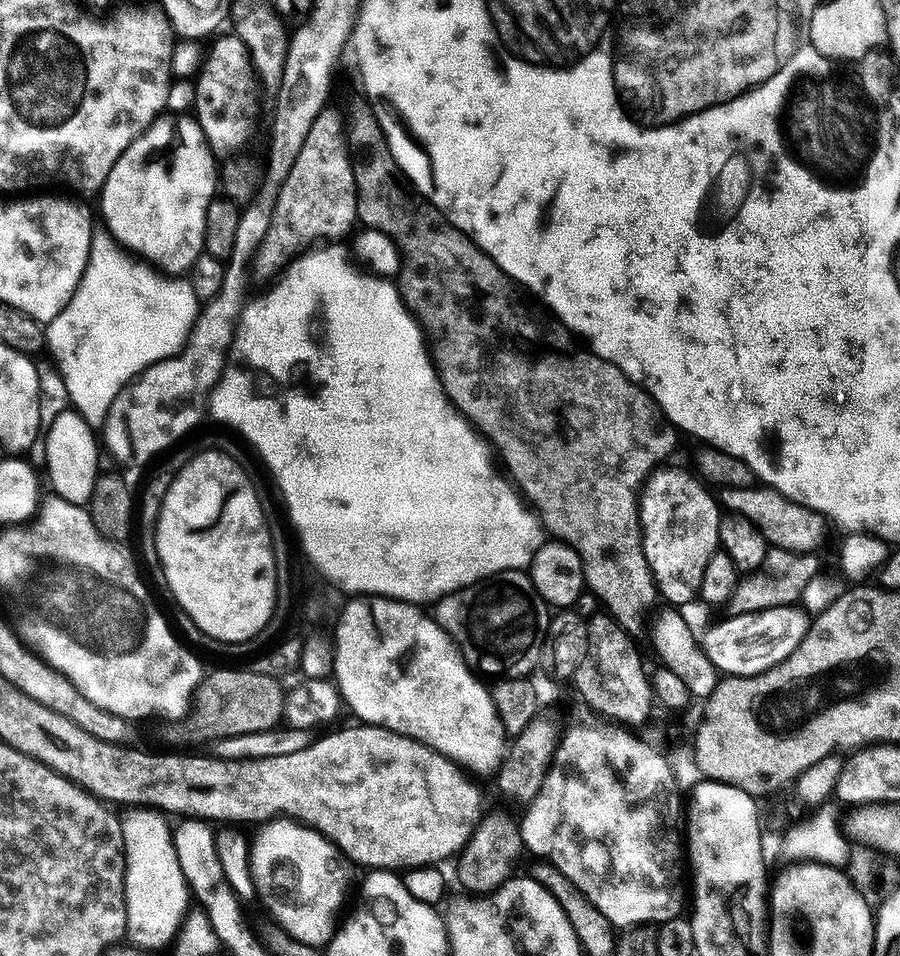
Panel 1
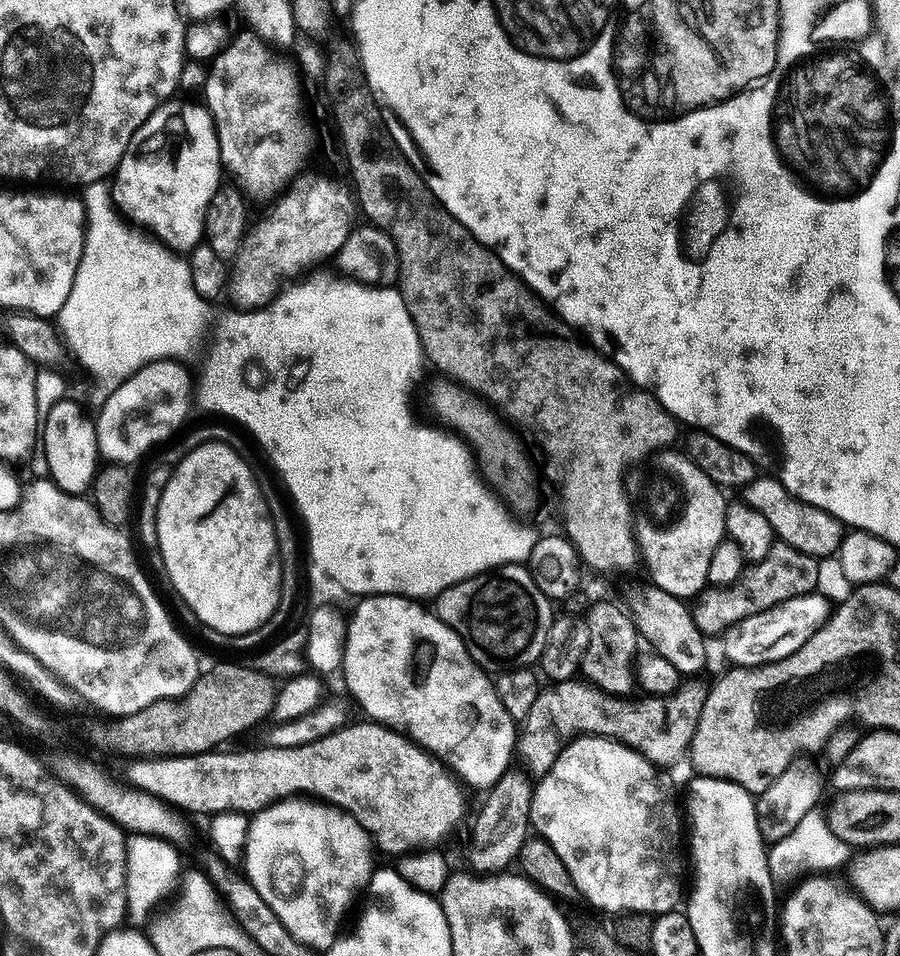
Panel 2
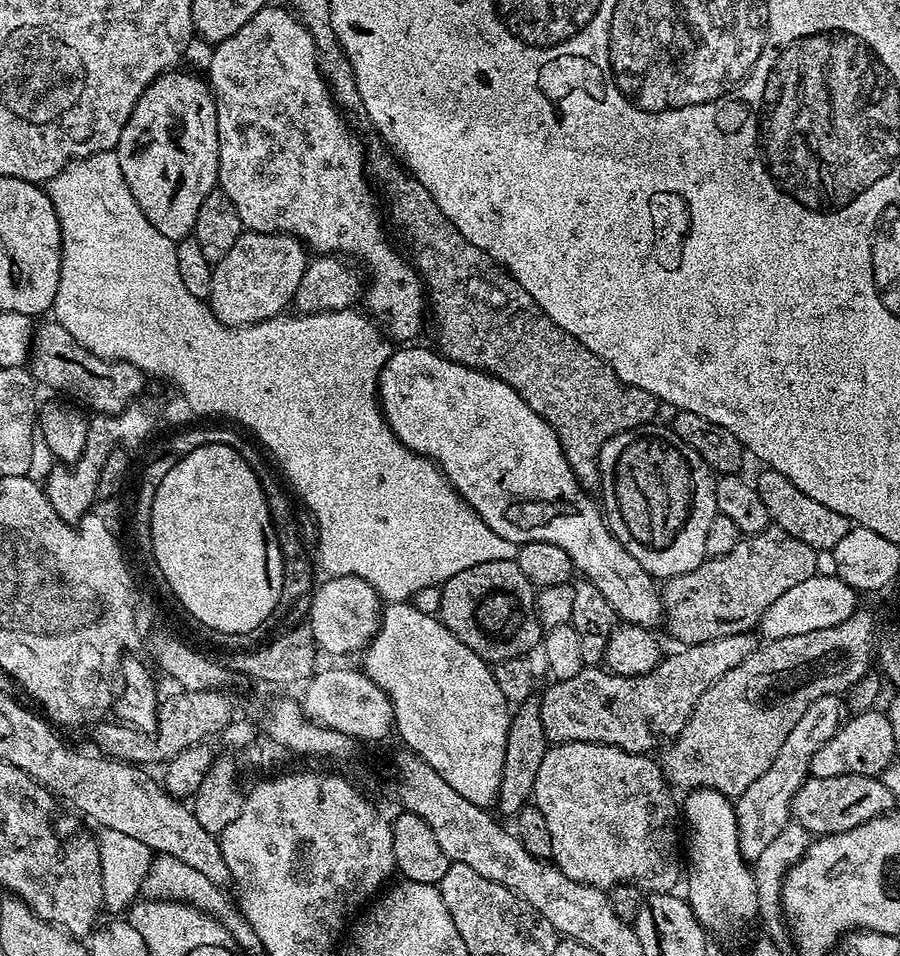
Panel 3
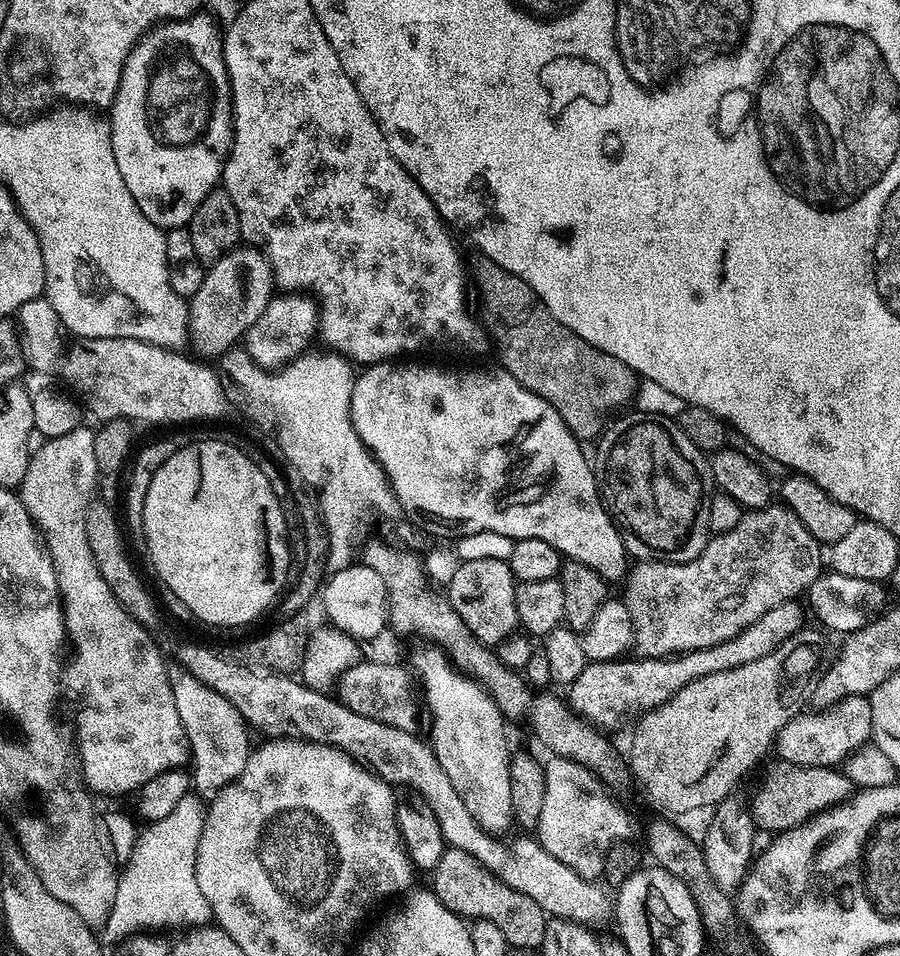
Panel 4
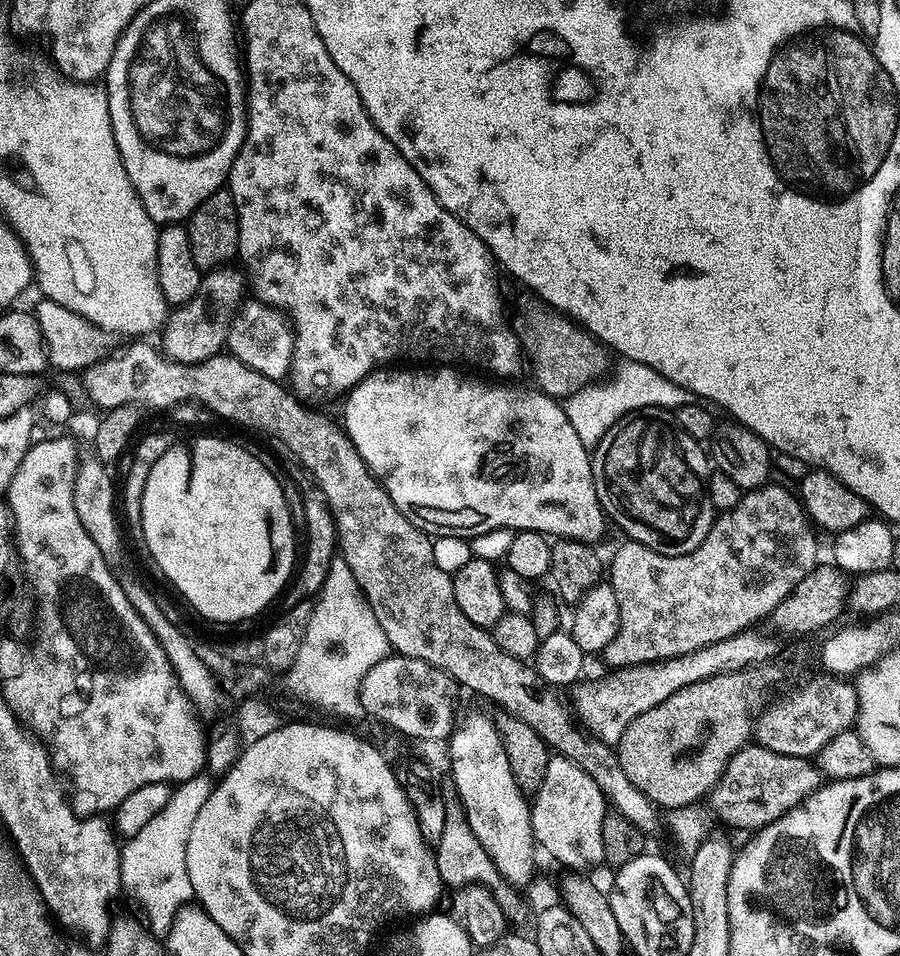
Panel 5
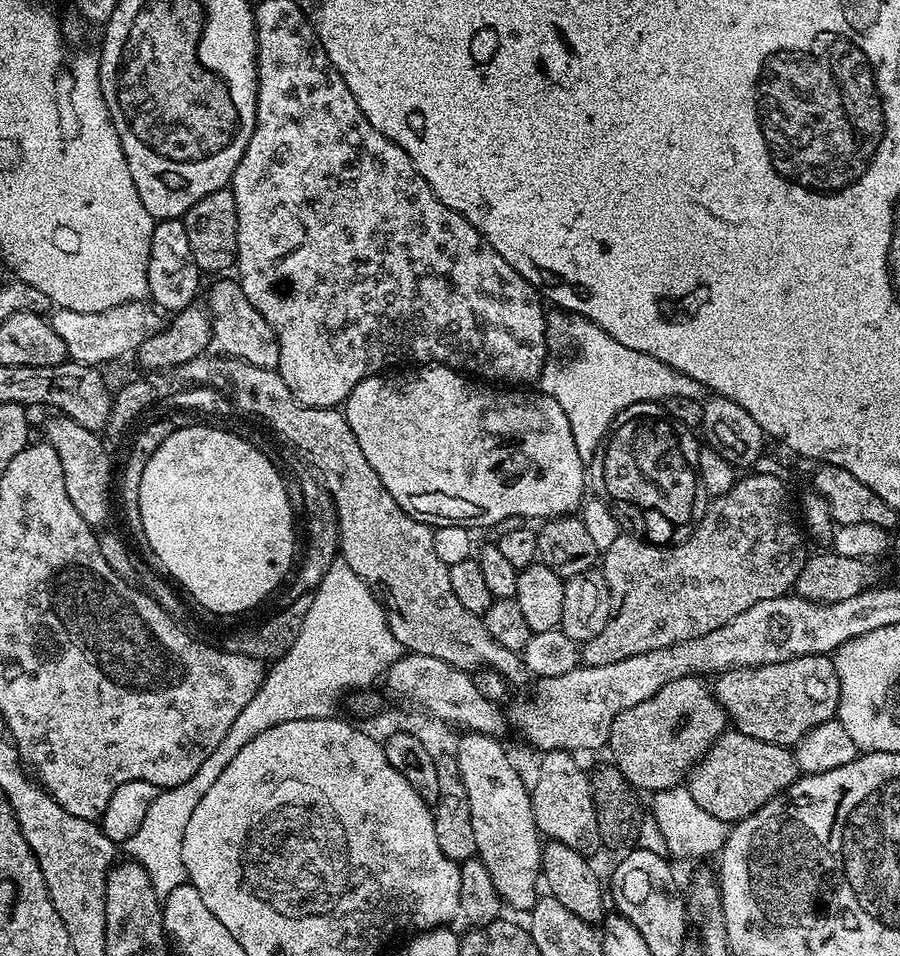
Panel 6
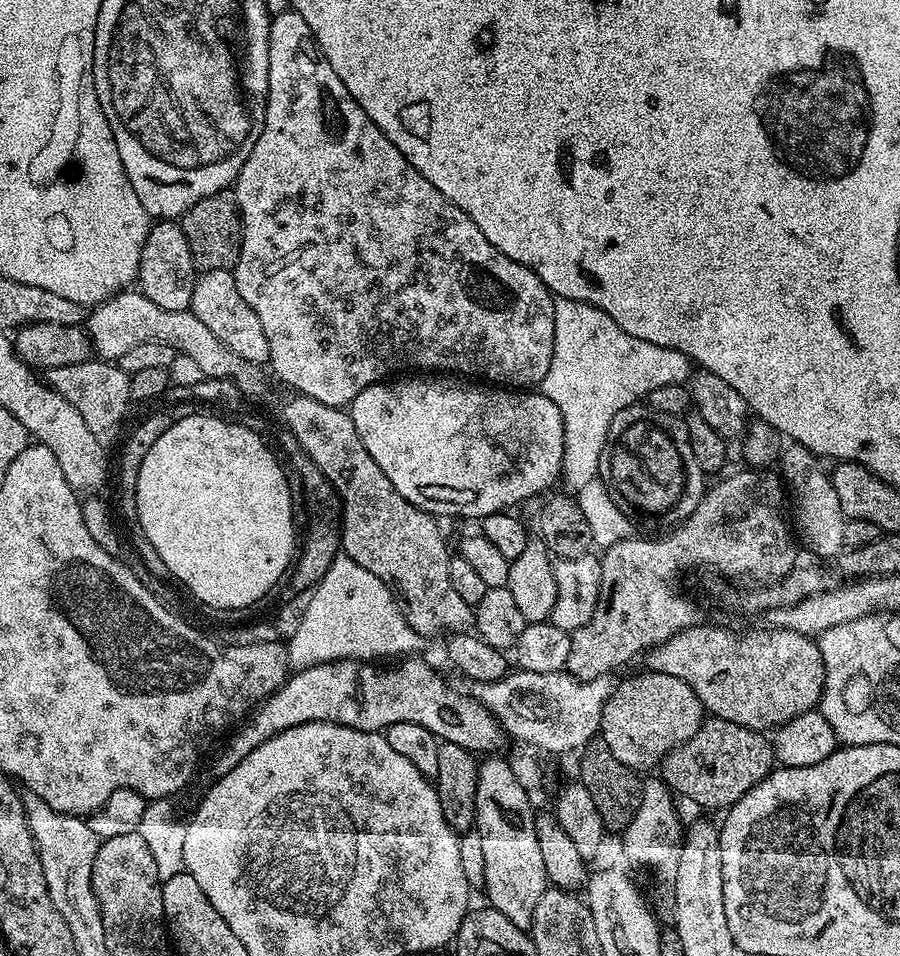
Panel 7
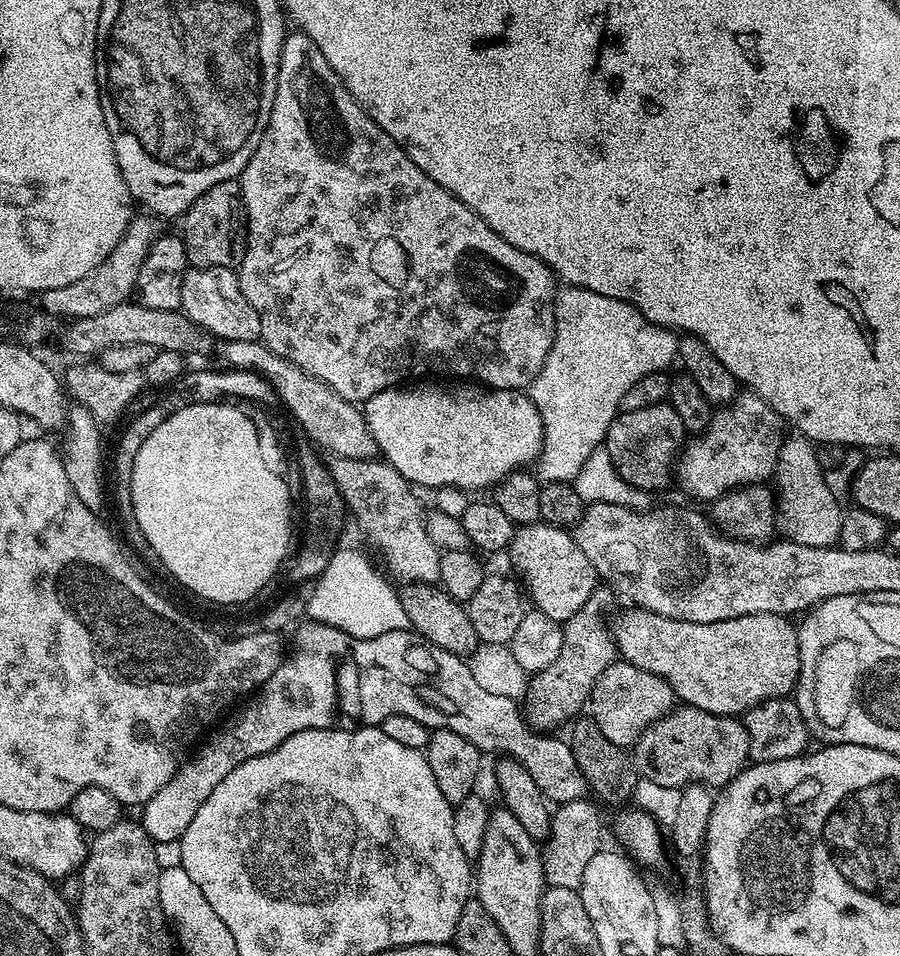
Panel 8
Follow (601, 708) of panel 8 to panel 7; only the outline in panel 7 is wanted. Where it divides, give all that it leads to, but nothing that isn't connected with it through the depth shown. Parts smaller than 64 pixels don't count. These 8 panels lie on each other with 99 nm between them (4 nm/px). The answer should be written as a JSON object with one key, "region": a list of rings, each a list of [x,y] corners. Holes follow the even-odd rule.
{"region":[[[651,670],[645,676],[632,676],[615,685],[602,710],[599,735],[623,766],[637,774],[660,766],[668,755],[698,734],[706,719],[704,703],[682,678]]]}

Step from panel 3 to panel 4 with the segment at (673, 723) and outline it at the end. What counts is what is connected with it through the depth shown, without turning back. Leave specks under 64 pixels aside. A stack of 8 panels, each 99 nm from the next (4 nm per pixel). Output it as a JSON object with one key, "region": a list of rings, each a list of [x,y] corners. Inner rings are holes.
{"region":[[[788,600],[774,606],[774,610],[766,610],[758,622],[750,622],[750,626],[734,634],[734,638],[726,638],[726,642],[718,642],[716,646],[682,652],[679,656],[593,660],[582,670],[582,674],[578,674],[578,678],[574,678],[572,684],[567,685],[566,703],[572,712],[594,728],[620,728],[631,716],[639,718],[645,712],[662,706],[684,686],[698,678],[706,678],[706,674],[734,670],[738,666],[746,666],[746,662],[766,658],[766,654],[786,642],[786,638],[805,627],[804,614],[798,605],[796,600]]]}

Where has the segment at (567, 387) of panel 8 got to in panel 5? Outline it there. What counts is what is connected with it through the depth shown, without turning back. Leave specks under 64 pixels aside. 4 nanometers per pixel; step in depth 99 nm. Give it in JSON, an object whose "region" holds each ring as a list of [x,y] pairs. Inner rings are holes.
{"region":[[[621,363],[621,368],[611,377],[612,384],[598,382],[586,387],[578,394],[569,397],[564,403],[564,412],[570,418],[570,426],[578,433],[578,438],[589,450],[595,449],[596,443],[603,438],[606,430],[614,426],[626,414],[637,412],[643,408],[667,408],[675,410],[693,403],[694,397],[690,390],[670,382],[658,370],[645,364]]]}

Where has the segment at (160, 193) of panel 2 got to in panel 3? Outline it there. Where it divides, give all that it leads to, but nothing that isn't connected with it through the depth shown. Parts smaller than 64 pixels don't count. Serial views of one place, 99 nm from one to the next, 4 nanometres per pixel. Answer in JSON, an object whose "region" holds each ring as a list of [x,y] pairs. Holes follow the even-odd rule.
{"region":[[[169,70],[160,75],[153,84],[144,92],[142,98],[138,98],[138,102],[134,106],[134,110],[130,114],[128,124],[122,130],[122,138],[115,146],[116,157],[118,158],[118,166],[122,166],[122,174],[126,178],[126,186],[130,186],[130,194],[134,194],[134,198],[138,202],[138,206],[142,210],[142,214],[146,214],[146,218],[160,233],[166,238],[170,238],[173,242],[183,240],[185,236],[193,235],[196,219],[198,218],[198,206],[202,206],[202,198],[206,198],[206,194],[210,194],[218,184],[218,122],[216,121],[216,100],[212,96],[211,87],[207,79],[195,76],[192,72],[180,72],[181,70]]]}

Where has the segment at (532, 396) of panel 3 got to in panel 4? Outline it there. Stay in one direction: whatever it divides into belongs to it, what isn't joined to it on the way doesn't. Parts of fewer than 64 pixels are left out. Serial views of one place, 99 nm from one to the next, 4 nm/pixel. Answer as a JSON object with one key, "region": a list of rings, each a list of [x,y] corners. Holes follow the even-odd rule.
{"region":[[[476,254],[472,268],[470,264],[470,284],[476,287],[476,300],[480,303],[478,320],[487,339],[492,339],[496,347],[499,367],[510,373],[523,388],[550,402],[550,406],[562,414],[562,422],[566,422],[577,440],[595,441],[613,417],[635,401],[636,372],[630,370],[626,362],[618,362],[614,354],[590,346],[586,338],[578,338],[574,330],[562,326],[522,278],[510,270],[502,270],[489,256]]]}

